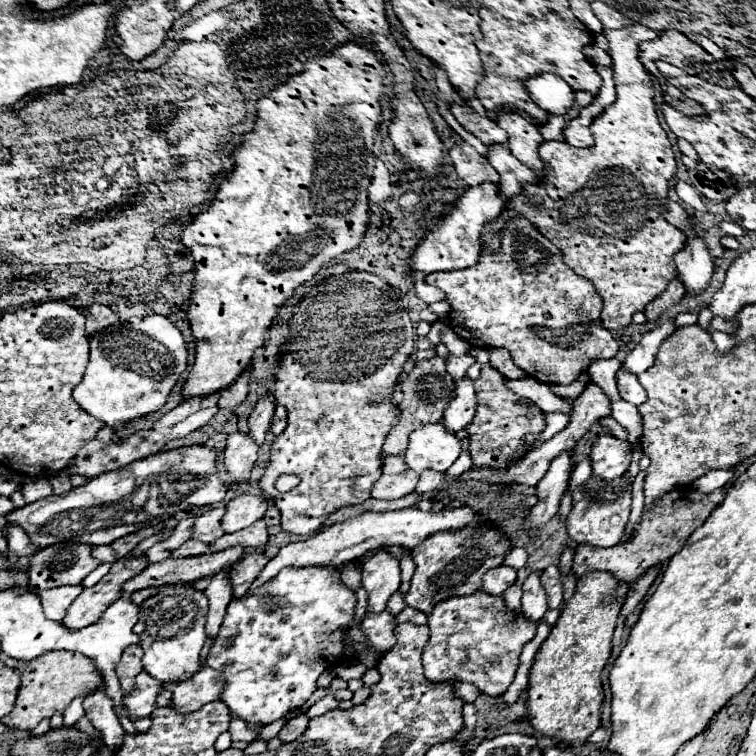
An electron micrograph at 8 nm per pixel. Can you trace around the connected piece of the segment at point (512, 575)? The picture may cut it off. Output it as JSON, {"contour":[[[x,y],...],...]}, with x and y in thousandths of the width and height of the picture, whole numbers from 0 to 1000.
{"contour":[[[659,749],[646,754],[638,762],[638,780],[651,786],[651,788],[661,788],[672,775],[677,775],[683,770],[683,754],[675,749]]]}

